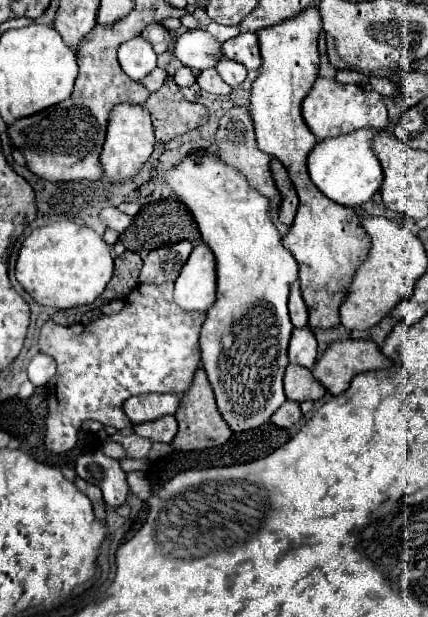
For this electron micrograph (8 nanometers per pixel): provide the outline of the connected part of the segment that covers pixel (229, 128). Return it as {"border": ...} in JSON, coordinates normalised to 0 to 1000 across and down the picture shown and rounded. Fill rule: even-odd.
{"border":[[[554,172],[554,175],[540,175],[521,191],[516,191],[516,201],[512,201],[512,211],[502,217],[502,230],[507,230],[507,253],[526,259],[530,269],[558,276],[577,295],[605,311],[614,314],[624,324],[629,324],[629,337],[633,340],[647,340],[652,331],[657,331],[657,318],[652,318],[652,308],[633,288],[633,276],[629,276],[629,259],[633,253],[610,246],[596,233],[596,214],[591,214],[591,194],[586,194],[586,185],[572,172]]]}

